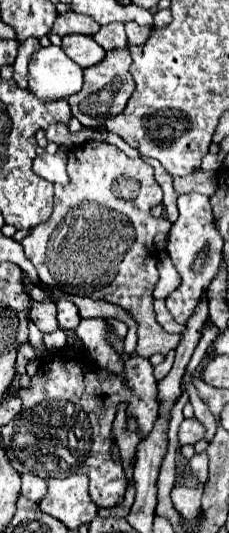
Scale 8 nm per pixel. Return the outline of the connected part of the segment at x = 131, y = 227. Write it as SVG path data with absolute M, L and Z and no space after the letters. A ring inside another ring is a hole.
M86 141L86 143L82 143L82 145L74 147L74 149L70 149L70 153L68 153L68 177L70 177L70 183L64 185L64 187L62 187L62 185L56 185L56 187L54 187L54 213L52 213L52 217L50 217L46 223L42 223L42 225L38 225L36 229L32 229L30 235L22 239L22 247L24 247L24 251L26 251L26 257L34 263L40 281L44 281L46 285L60 287L60 289L62 289L64 293L68 293L68 295L82 295L82 297L92 297L92 299L104 299L104 301L108 301L108 303L116 303L116 305L128 309L130 315L138 321L138 347L136 347L136 353L142 355L142 357L150 357L150 355L154 355L154 353L168 353L170 349L174 349L174 347L178 345L178 339L180 339L180 337L178 337L178 335L170 335L170 333L166 333L166 331L160 327L160 323L156 321L154 307L152 307L152 301L154 301L152 291L154 291L154 285L158 283L156 249L154 249L152 239L154 239L160 231L166 231L166 229L164 229L166 221L154 219L154 217L150 215L150 209L152 209L154 205L160 205L160 203L162 203L162 189L160 189L158 181L154 179L154 171L150 169L150 165L148 165L148 163L138 163L138 161L142 161L142 159L132 159L132 157L128 157L124 151L120 151L116 145L110 145L110 143L106 143L106 141Z

